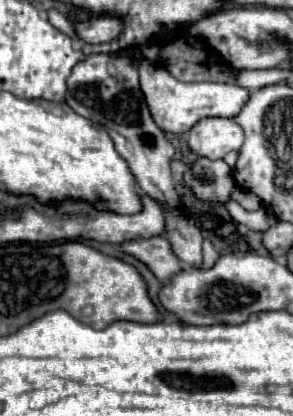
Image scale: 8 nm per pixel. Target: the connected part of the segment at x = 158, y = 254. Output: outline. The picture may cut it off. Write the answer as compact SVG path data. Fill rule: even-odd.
M152 237L152 239L134 239L122 243L122 251L134 255L142 263L146 263L152 273L162 281L170 281L176 273L184 269L182 261L170 249L170 241L166 237Z

